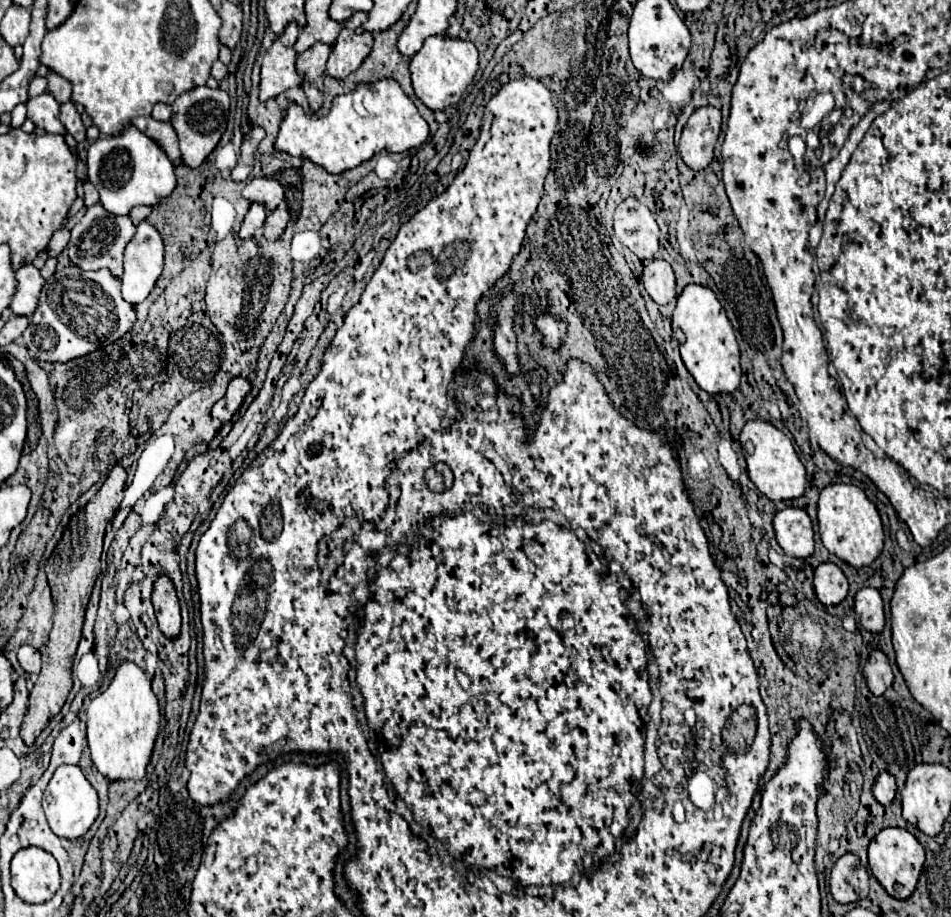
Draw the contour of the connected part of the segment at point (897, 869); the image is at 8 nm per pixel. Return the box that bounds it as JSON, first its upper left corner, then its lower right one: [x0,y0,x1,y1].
[869,827,925,899]

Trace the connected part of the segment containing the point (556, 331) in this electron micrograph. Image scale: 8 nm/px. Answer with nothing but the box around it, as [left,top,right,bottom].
[537,315,565,347]

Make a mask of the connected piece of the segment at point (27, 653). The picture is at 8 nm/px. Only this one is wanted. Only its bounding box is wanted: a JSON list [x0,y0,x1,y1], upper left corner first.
[17,645,41,675]

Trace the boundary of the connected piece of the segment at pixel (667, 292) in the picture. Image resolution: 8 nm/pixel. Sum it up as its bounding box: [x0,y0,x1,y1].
[643,259,675,305]

